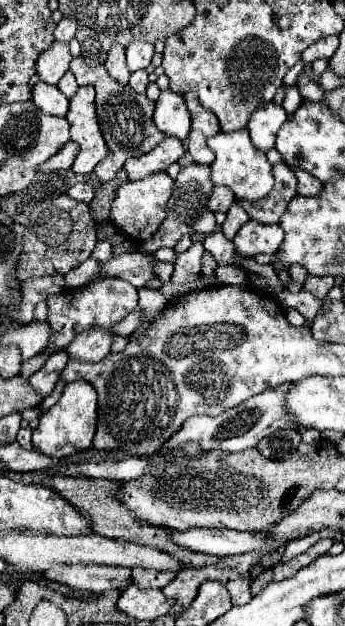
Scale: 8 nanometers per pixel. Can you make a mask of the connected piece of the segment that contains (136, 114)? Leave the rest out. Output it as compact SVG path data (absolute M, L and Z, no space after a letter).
M77 56L77 58L73 58L69 70L75 74L77 84L91 84L97 90L97 98L95 98L97 118L99 118L103 138L109 146L109 154L107 154L105 160L101 160L95 166L95 174L101 182L109 182L117 174L117 170L123 168L123 164L129 158L141 156L141 154L153 150L163 140L163 134L153 124L155 102L149 100L145 94L137 94L129 84L119 84L117 80L113 80L107 74L103 64L95 66L95 68L89 68L85 64L85 60L81 56Z

